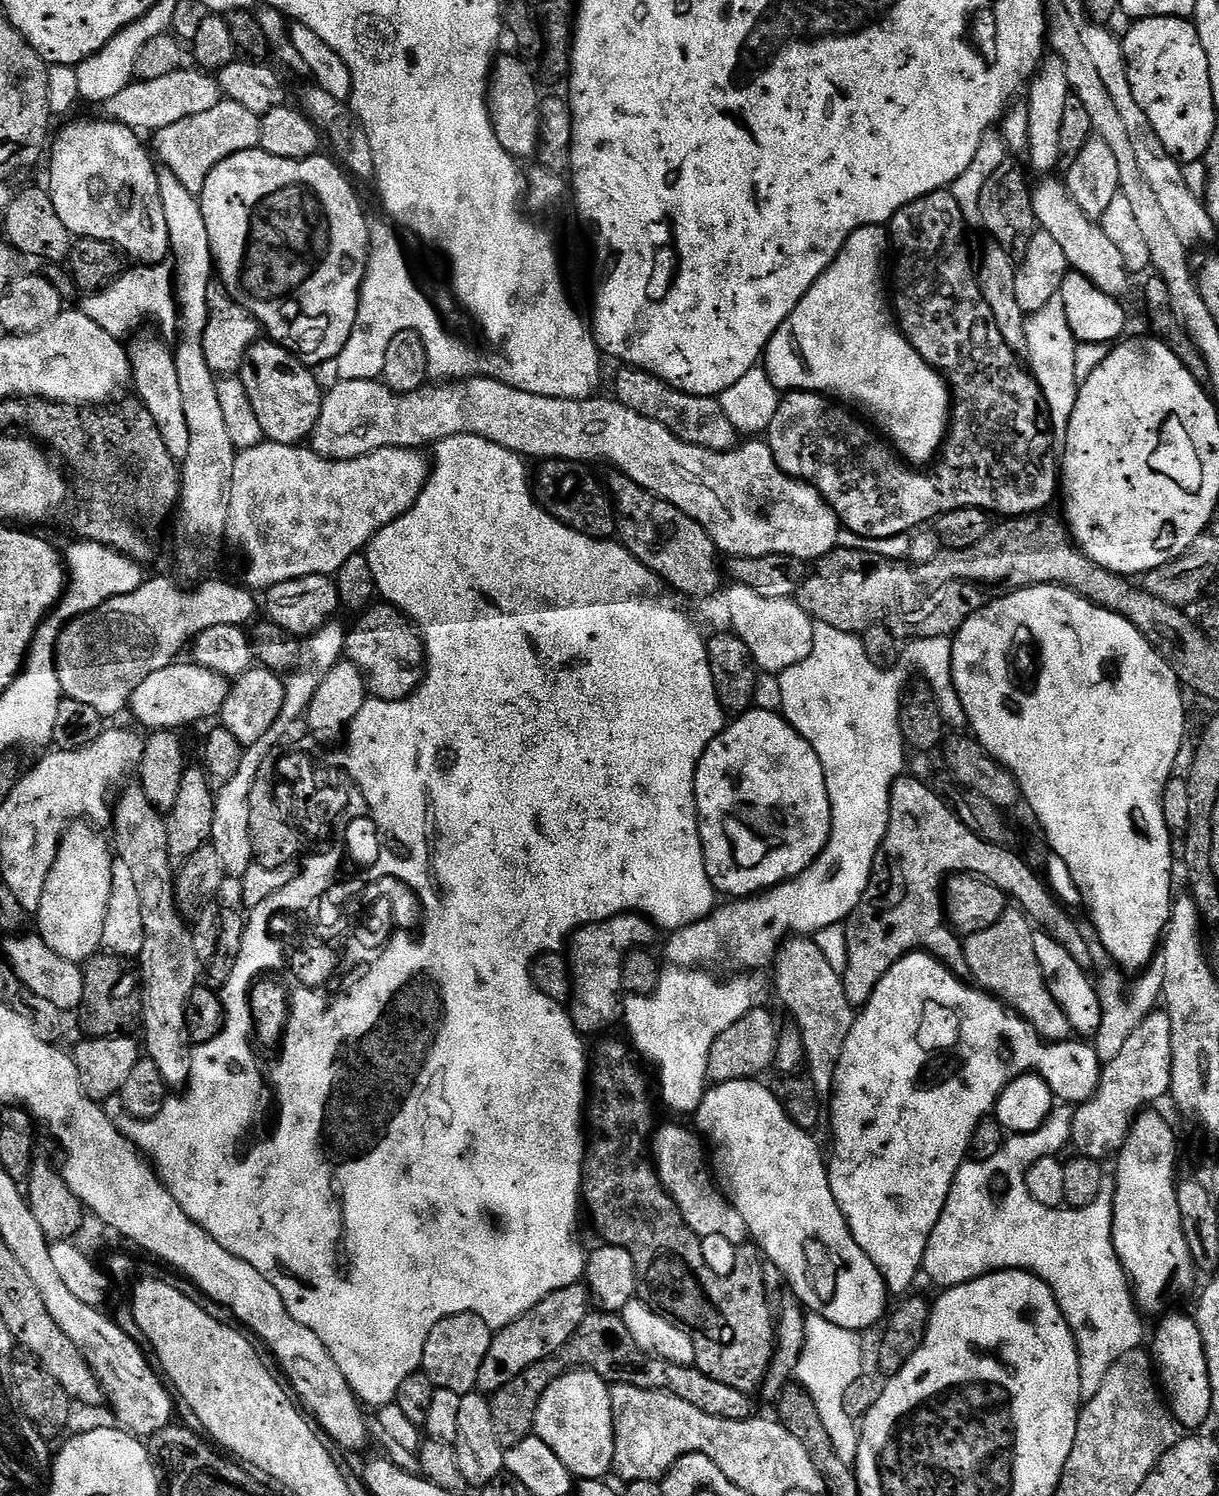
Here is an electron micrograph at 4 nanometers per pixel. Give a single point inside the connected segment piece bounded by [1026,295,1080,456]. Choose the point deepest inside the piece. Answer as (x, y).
(1051, 346)

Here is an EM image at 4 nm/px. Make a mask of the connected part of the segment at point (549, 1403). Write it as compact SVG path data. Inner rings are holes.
M580 1366L575 1370L564 1372L542 1394L536 1411L534 1434L566 1466L573 1477L580 1480L604 1480L607 1472L613 1471L614 1460L614 1422L612 1421L612 1390L607 1380L603 1380L596 1372L589 1372L587 1367Z

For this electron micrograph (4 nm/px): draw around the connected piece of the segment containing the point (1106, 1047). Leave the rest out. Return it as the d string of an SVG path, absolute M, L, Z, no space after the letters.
M1111 958L1105 961L1104 968L1098 969L1096 974L1094 972L1096 992L1101 1002L1101 1024L1094 1035L1094 1047L1101 1054L1111 1054L1122 1050L1126 1038L1130 1038L1136 1027L1157 1007L1164 987L1164 962L1160 958L1153 959L1128 988L1128 980L1124 977L1127 976L1125 969Z

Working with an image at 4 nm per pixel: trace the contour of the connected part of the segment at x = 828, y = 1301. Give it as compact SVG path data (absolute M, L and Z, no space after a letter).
M756 1078L751 1080L731 1080L725 1084L712 1084L711 1087L705 1091L702 1102L697 1106L694 1113L694 1119L696 1119L694 1128L706 1141L706 1152L710 1157L710 1171L720 1191L727 1196L728 1201L734 1206L734 1210L738 1210L738 1214L742 1214L742 1222L746 1222L749 1237L754 1241L755 1247L760 1249L761 1253L766 1257L767 1263L778 1266L778 1270L782 1270L789 1289L794 1293L801 1305L803 1305L809 1313L834 1322L834 1326L842 1326L843 1328L851 1328L853 1330L863 1329L864 1292L876 1292L879 1288L882 1288L880 1268L874 1266L874 1262L870 1262L866 1250L862 1250L862 1246L858 1246L858 1242L854 1242L854 1238L850 1234L846 1218L842 1214L842 1210L830 1190L826 1156L824 1160L823 1154L820 1153L819 1146L816 1145L815 1138L812 1137L815 1135L807 1128L799 1128L799 1126L788 1117L788 1111L780 1105L780 1099L776 1097L775 1091L773 1091L771 1087L767 1088L766 1085L760 1083L764 1082Z

